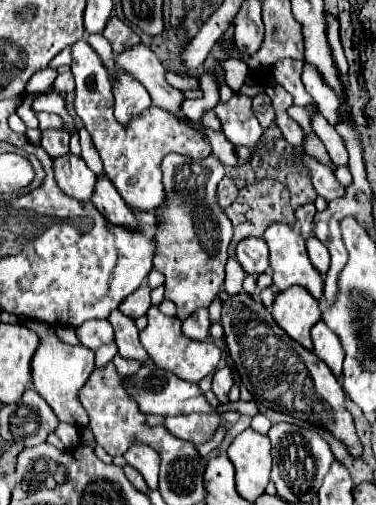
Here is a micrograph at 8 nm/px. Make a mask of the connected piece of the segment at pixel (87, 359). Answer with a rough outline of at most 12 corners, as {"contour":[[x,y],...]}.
{"contour":[[26,321],[40,345],[32,385],[60,421],[86,425],[80,389],[94,351],[70,347],[52,325]]}

